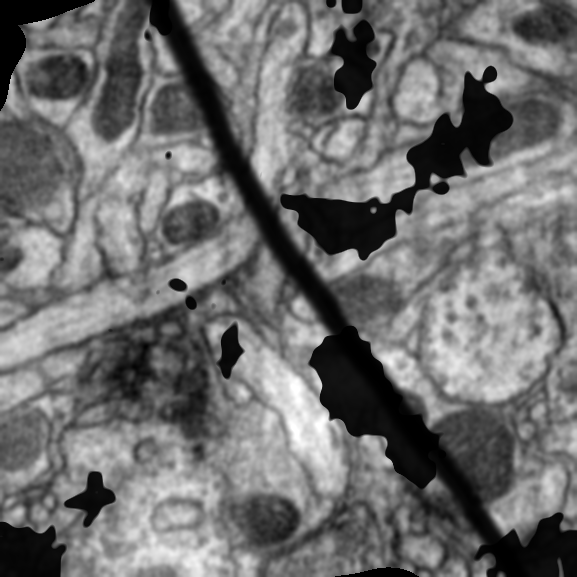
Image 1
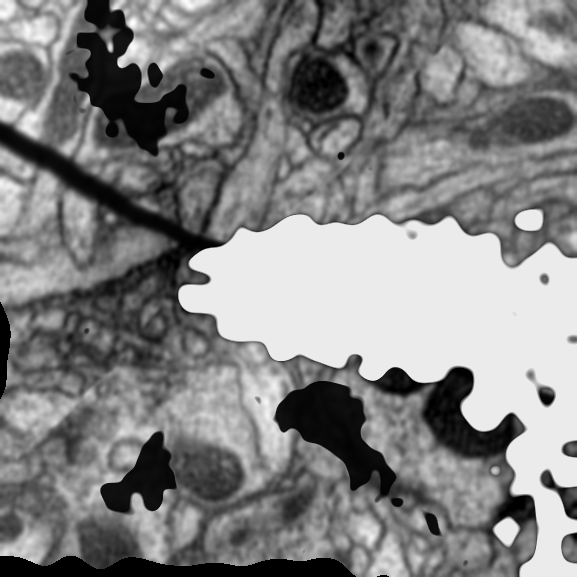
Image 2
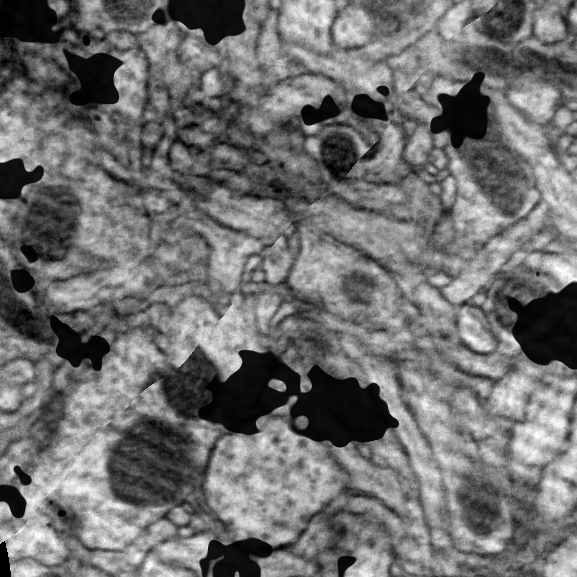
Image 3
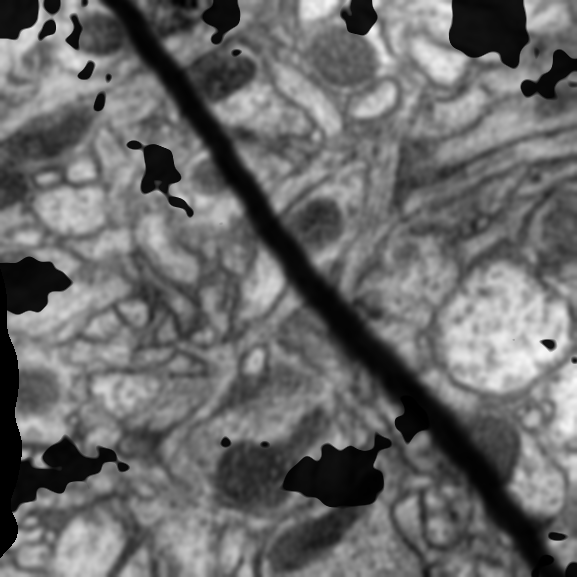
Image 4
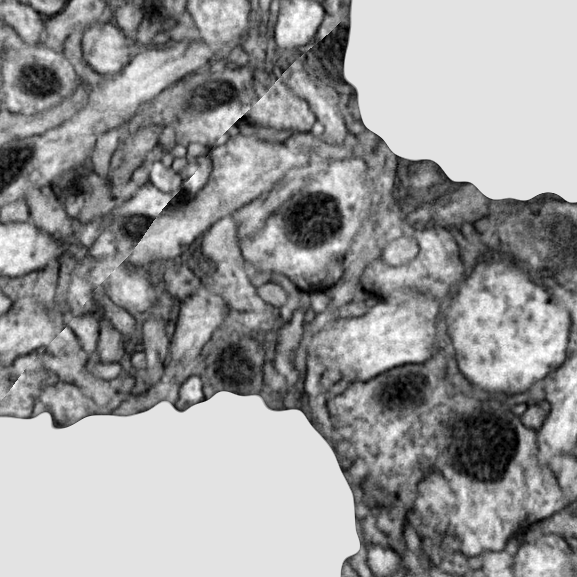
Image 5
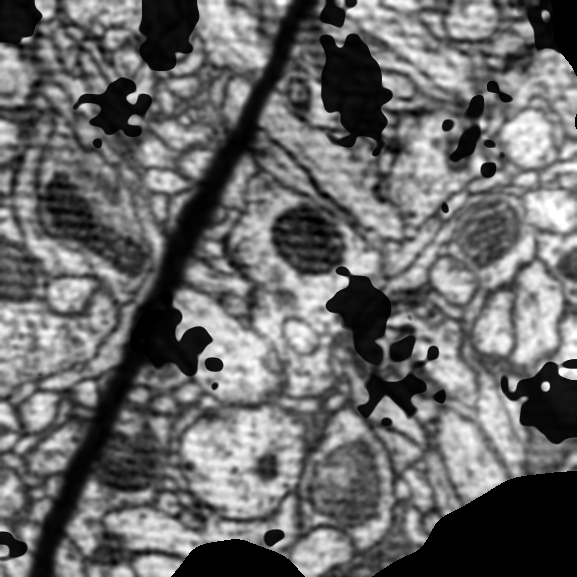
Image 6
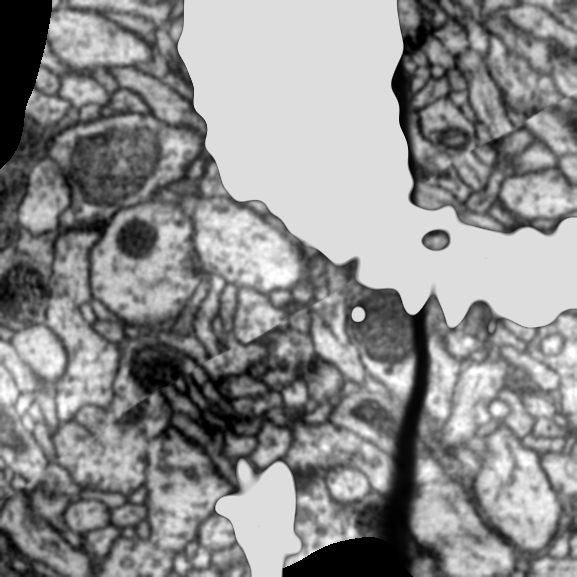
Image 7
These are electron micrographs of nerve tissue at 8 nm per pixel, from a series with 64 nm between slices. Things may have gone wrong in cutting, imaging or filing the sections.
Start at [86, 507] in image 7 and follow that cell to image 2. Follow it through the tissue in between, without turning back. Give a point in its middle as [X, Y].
[468, 551]

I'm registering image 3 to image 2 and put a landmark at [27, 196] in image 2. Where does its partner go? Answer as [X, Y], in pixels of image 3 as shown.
[317, 39]

